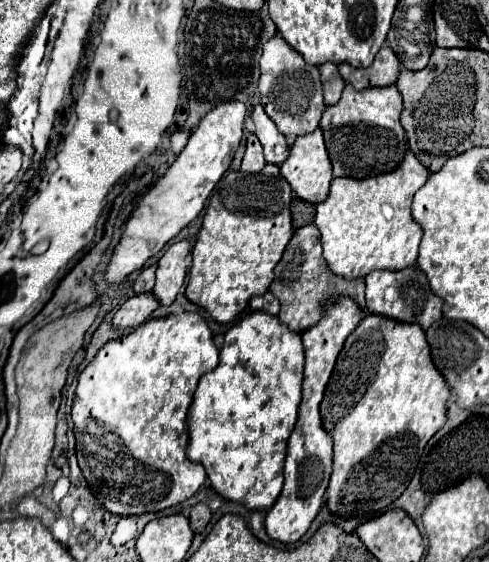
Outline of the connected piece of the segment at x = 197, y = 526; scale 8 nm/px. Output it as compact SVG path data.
M204 503L194 505L192 511L190 511L190 527L192 527L192 531L200 533L208 525L208 521L210 521L210 509L208 509L208 505L204 505Z

